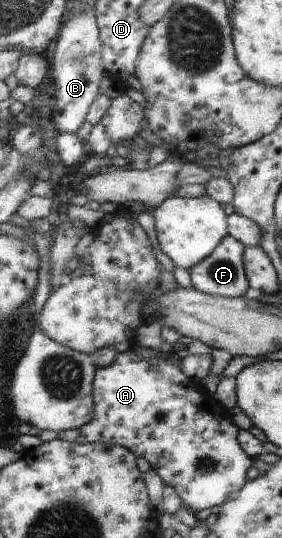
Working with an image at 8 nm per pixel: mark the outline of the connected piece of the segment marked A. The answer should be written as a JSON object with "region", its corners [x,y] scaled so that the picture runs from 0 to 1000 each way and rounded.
{"region":[[[461,641],[454,651],[418,656],[404,678],[348,680],[333,704],[330,783],[277,797],[213,803],[206,814],[273,825],[362,822],[457,833],[489,851],[518,853],[582,901],[613,905],[652,941],[691,955],[830,928],[879,898],[897,853],[844,820],[848,797],[830,790],[812,760],[762,734],[723,730],[695,706],[645,690],[645,658],[567,654],[567,664],[489,665],[475,647]]]}

